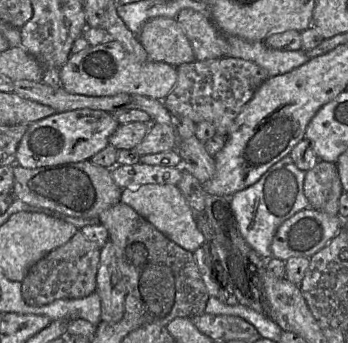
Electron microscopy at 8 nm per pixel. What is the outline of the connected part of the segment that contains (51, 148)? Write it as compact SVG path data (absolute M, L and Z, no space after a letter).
M103 110L57 112L28 126L17 148L16 164L35 169L91 160L109 145L109 138L119 125L111 112Z

